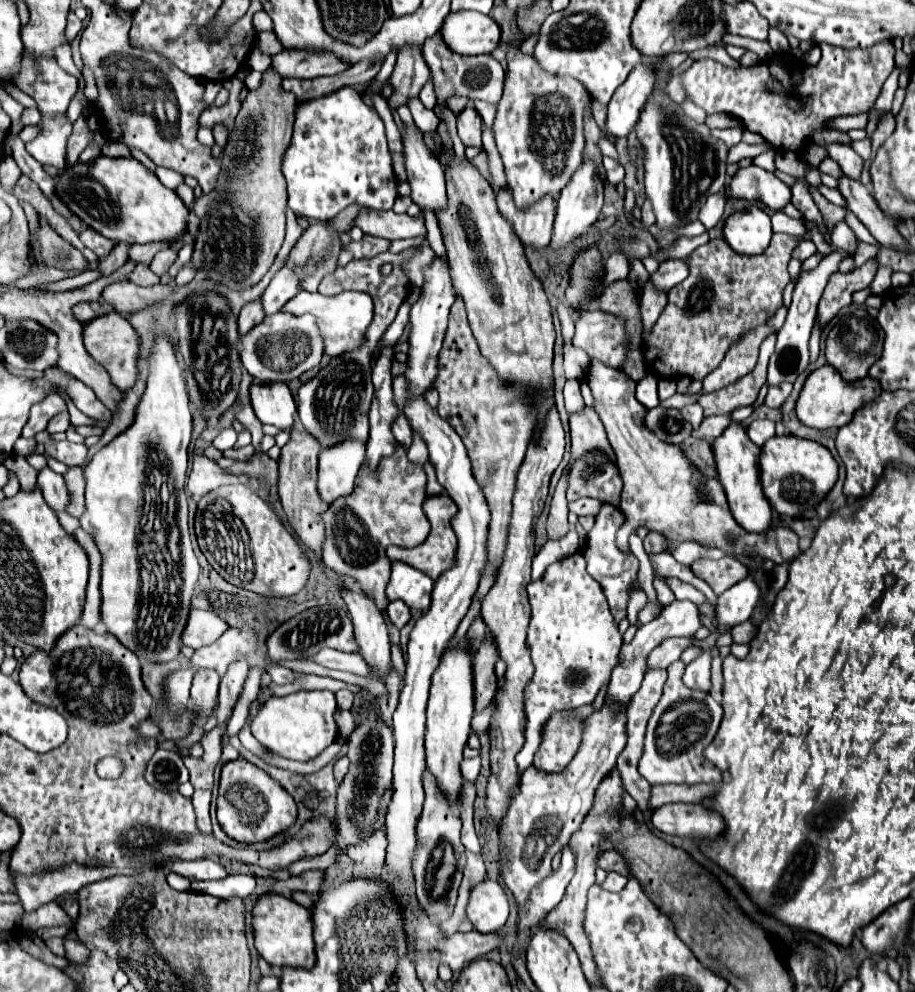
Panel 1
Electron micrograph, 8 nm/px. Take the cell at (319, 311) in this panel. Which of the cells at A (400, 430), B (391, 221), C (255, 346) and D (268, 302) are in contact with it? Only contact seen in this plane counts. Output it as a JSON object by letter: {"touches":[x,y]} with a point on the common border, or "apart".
{"A":"apart","B":"apart","C":{"touches":[316,324]},"D":{"touches":[289,299]}}

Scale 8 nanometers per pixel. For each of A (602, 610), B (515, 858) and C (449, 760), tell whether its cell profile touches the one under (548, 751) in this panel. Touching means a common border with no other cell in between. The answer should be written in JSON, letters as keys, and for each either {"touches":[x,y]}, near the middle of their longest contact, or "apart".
{"A":{"touches":[543,731]},"B":{"touches":[569,761]},"C":"apart"}

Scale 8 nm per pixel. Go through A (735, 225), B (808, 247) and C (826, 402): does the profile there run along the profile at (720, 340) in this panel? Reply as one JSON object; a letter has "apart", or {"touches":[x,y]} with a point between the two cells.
{"A":{"touches":[744,254]},"B":{"touches":[795,247]},"C":"apart"}

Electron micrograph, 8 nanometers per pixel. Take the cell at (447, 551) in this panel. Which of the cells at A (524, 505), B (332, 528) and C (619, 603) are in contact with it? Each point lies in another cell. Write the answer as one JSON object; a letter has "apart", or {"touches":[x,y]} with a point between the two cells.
{"A":"apart","B":{"touches":[415,545]},"C":"apart"}

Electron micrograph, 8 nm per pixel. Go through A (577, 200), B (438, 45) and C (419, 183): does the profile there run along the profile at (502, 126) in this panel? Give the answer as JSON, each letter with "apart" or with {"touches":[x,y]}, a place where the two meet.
{"A":{"touches":[569,177]},"B":{"touches":[503,88]},"C":"apart"}

